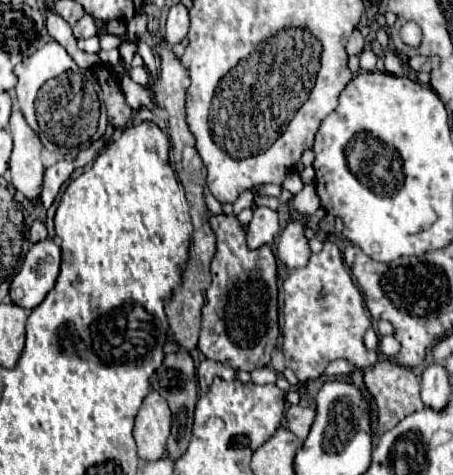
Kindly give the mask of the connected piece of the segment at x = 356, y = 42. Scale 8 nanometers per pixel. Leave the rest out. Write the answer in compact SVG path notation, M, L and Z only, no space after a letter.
M354 30L348 44L346 44L346 52L348 52L348 56L354 56L354 54L360 54L362 50L364 50L364 38L358 30Z

